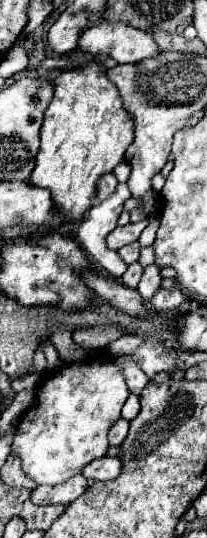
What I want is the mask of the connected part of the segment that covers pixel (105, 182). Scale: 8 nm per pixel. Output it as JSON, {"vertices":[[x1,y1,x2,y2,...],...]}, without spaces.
{"vertices":[[113,172,103,176,97,186,97,200,107,200,115,192,115,186,117,186,117,178,113,176]]}

